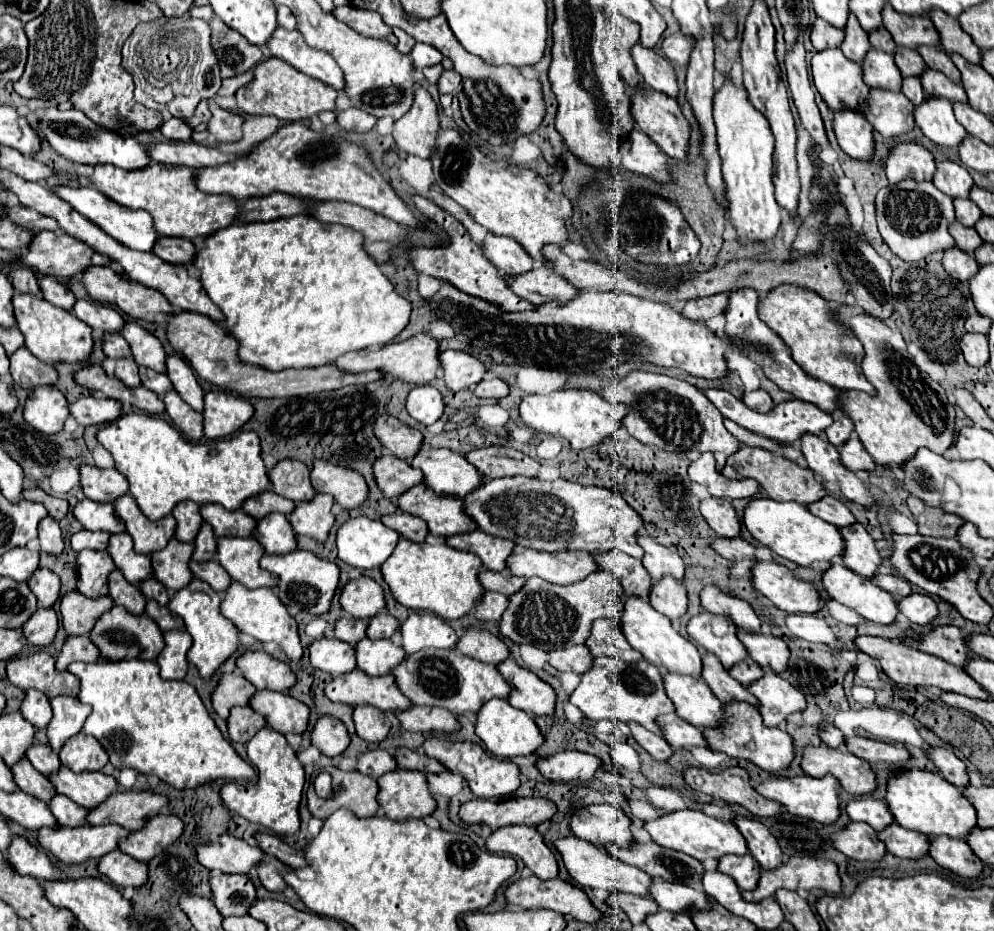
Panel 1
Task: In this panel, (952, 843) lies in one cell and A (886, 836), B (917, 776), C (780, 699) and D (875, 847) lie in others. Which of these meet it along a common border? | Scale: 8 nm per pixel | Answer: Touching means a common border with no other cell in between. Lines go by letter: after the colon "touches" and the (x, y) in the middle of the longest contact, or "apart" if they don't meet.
A: touches (929, 847)
B: touches (947, 836)
C: apart
D: apart

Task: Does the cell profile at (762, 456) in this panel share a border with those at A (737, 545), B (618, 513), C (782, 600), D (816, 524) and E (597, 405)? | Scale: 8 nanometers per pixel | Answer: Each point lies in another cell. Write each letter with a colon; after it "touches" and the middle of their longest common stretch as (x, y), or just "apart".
A: apart
B: apart
C: apart
D: touches (784, 501)
E: apart

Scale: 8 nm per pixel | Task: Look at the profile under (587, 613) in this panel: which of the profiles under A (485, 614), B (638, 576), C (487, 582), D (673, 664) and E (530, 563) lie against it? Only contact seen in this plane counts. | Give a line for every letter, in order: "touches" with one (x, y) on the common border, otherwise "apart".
A: touches (504, 610)
B: touches (613, 576)
C: touches (518, 589)
D: touches (622, 607)
E: touches (560, 584)

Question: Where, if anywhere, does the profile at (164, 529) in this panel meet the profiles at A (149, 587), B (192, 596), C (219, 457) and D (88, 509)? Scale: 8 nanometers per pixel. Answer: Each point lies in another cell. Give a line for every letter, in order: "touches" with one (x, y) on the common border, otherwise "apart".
A: apart
B: apart
C: touches (143, 512)
D: touches (118, 517)

